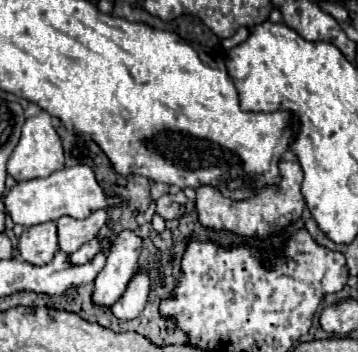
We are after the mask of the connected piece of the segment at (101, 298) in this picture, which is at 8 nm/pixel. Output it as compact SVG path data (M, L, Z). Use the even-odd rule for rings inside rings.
M122 230L108 252L106 266L94 280L92 302L96 306L114 306L124 294L128 282L138 272L138 258L142 252L142 238L132 230Z

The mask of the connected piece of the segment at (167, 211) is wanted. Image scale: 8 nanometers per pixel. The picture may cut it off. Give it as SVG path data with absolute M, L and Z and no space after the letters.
M184 192L164 194L156 200L156 214L160 214L164 220L180 218L186 212L192 212L192 210L194 210L194 204L184 196Z

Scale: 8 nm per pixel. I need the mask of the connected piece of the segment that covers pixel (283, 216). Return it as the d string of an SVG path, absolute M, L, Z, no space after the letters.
M280 162L280 174L282 180L276 186L268 186L262 188L260 192L256 192L252 198L244 200L244 202L236 202L230 198L224 198L216 188L212 186L200 186L196 190L196 212L198 212L198 222L204 228L210 230L228 230L234 232L238 236L244 238L268 238L268 236L278 236L282 234L292 222L296 222L298 218L302 218L304 214L304 198L300 192L300 184L302 184L302 168L298 162Z

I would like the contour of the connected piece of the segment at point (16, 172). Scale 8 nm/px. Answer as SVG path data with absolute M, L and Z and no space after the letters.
M40 112L34 118L28 118L24 128L22 128L22 136L18 146L14 148L10 160L8 160L8 174L16 180L32 180L32 178L44 178L50 176L52 172L64 168L64 152L62 152L62 142L60 136L56 134L56 130L52 128L50 122L50 114L48 112Z

